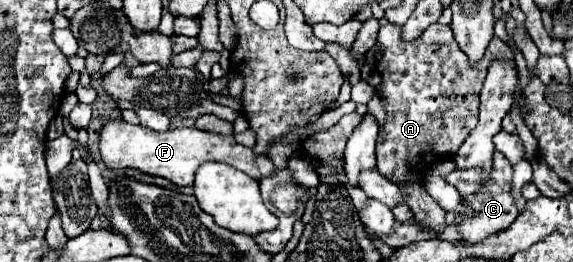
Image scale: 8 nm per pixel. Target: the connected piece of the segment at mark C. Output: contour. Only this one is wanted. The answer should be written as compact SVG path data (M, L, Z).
M495 150L493 154L493 166L491 166L491 174L487 178L483 178L483 186L479 186L479 170L459 170L455 166L455 170L451 174L447 174L443 178L447 184L455 186L459 196L463 198L463 202L469 206L469 210L473 212L473 216L465 216L455 222L455 224L447 224L447 230L443 230L443 240L465 240L465 242L479 242L491 234L497 234L501 230L505 230L507 226L511 226L511 222L519 216L519 210L515 206L515 198L511 194L511 180L513 180L513 168L507 162L507 158L503 158L503 154L499 154Z

